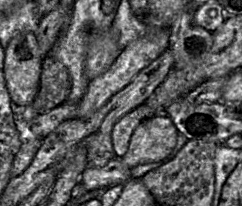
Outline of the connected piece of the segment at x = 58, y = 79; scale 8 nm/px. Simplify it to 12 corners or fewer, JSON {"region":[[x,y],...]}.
{"region":[[54,55],[41,63],[38,94],[23,108],[29,123],[68,99],[71,78]]}

